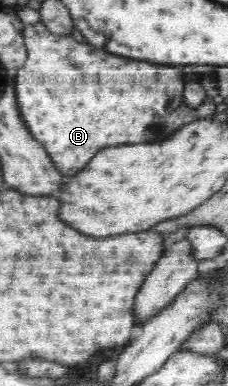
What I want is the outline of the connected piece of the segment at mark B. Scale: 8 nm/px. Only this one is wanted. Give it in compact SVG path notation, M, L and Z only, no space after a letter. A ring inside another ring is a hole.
M42 22L29 24L24 28L24 45L27 49L27 58L23 66L16 74L16 98L18 99L18 109L23 116L23 122L27 122L27 128L31 130L31 134L35 134L35 140L41 142L45 146L45 150L49 152L55 168L61 174L75 174L75 170L81 170L83 166L87 166L87 162L99 152L103 150L101 146L117 146L117 144L137 144L137 142L157 142L163 140L167 136L171 136L177 128L181 128L187 122L197 121L197 113L195 108L187 104L183 98L184 84L189 74L183 74L181 68L183 65L158 65L157 63L137 62L137 60L129 60L129 58L119 58L113 54L107 54L102 50L97 50L87 46L87 43L78 42L72 36L53 34Z

